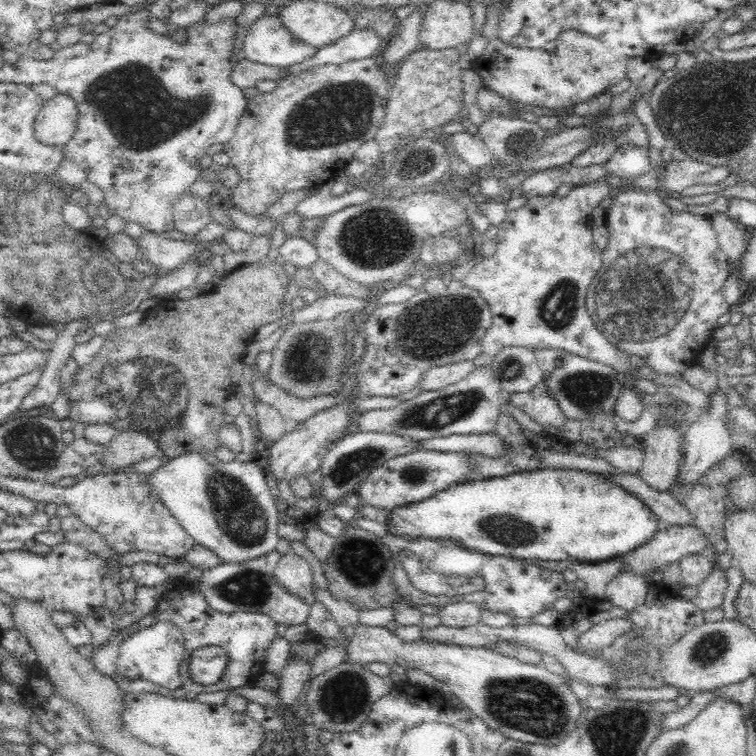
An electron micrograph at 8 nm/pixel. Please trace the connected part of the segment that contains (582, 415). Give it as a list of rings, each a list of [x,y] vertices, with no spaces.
[[[560,349],[533,351],[543,372],[546,393],[556,399],[562,415],[572,420],[589,421],[600,413],[608,416],[614,414],[615,404],[622,390],[622,384],[617,379],[621,373],[615,368]]]

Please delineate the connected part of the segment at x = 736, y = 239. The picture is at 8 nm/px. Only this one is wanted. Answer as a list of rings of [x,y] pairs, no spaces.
[[[716,212],[709,218],[714,231],[717,233],[719,248],[730,262],[739,263],[747,250],[746,232],[748,228],[739,226],[725,213]]]

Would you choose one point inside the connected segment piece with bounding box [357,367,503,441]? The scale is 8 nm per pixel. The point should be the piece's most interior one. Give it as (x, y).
(472, 405)

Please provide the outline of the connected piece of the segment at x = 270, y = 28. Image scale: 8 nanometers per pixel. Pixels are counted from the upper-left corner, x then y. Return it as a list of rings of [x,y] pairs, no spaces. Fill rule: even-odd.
[[[262,15],[247,29],[243,56],[252,62],[288,68],[316,54],[315,46],[306,44],[282,27],[276,15]]]

